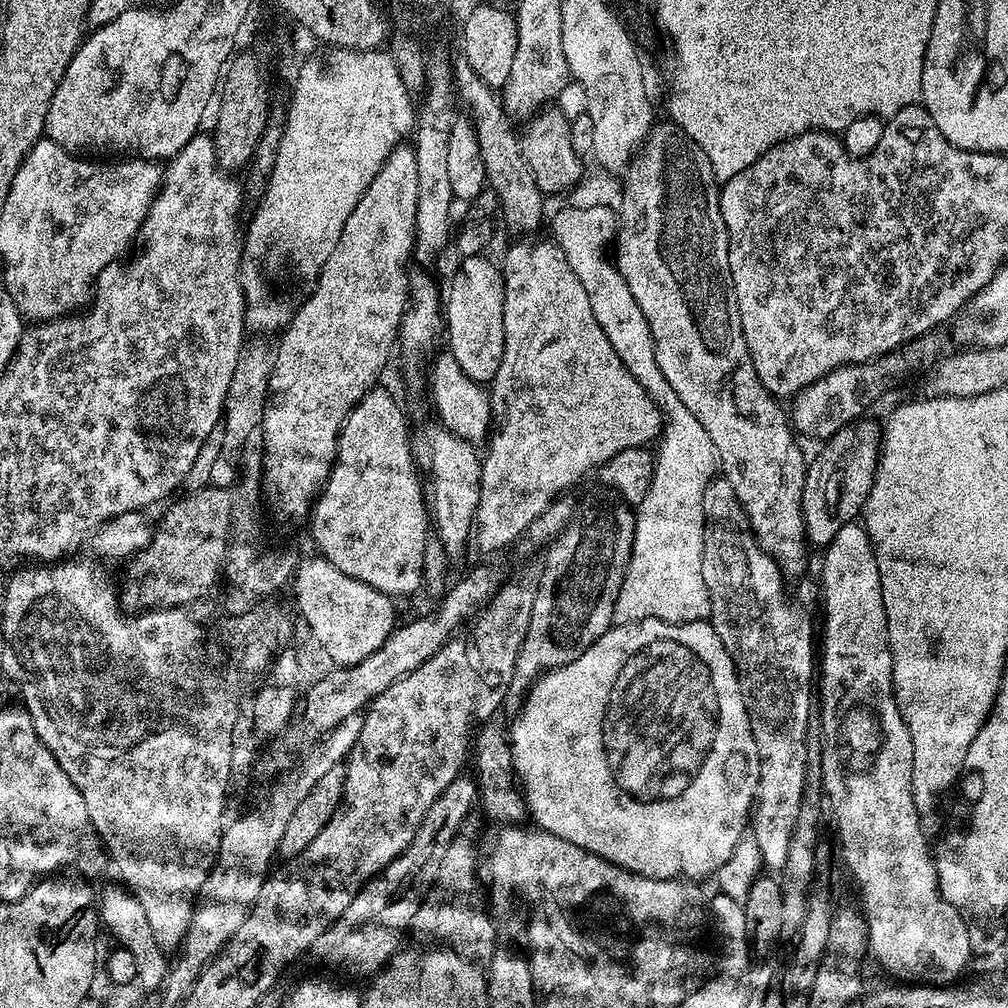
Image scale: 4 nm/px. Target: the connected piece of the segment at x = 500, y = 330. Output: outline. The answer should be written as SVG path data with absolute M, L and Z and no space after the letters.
M484 254L463 257L452 276L448 298L446 294L447 351L462 366L462 374L481 386L491 385L498 374L504 349L504 273L486 257Z

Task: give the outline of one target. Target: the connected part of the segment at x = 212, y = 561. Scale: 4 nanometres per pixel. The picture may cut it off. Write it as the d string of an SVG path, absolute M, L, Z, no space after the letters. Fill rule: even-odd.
M207 486L185 495L177 504L167 505L164 525L153 531L151 542L127 565L128 581L124 588L122 584L122 596L136 607L133 609L188 606L184 604L202 599L215 586L216 579L221 579L233 535L233 493L227 488Z

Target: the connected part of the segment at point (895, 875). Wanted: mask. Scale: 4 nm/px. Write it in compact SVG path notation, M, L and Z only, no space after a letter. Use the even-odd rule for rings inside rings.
M853 522L842 526L838 534L823 549L824 561L820 564L820 604L824 607L824 637L819 637L818 652L824 657L818 660L818 715L820 718L820 733L822 734L822 762L820 763L820 778L823 795L828 795L832 803L832 812L836 815L836 832L840 835L838 842L838 856L844 859L846 867L852 871L856 884L860 887L860 900L864 903L862 915L868 924L868 946L871 955L889 972L904 982L927 982L937 986L950 984L961 979L960 976L968 968L968 963L974 960L974 953L970 946L968 921L963 912L960 912L940 892L940 879L936 873L936 861L933 849L928 849L928 840L924 837L924 828L920 825L921 813L914 806L912 793L912 767L914 766L914 746L910 742L910 730L902 718L900 708L896 704L896 695L892 693L892 652L888 649L888 619L886 606L882 602L882 582L878 574L876 552L867 530L859 523Z

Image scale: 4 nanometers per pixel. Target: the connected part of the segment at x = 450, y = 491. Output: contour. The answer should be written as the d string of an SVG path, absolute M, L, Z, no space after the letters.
M443 426L428 428L424 432L424 445L418 448L418 464L426 477L426 504L430 509L430 524L434 535L442 538L442 546L450 558L456 558L464 552L464 547L469 547L474 536L476 523L476 507L480 493L480 461L477 449L473 445L458 438L453 432Z

